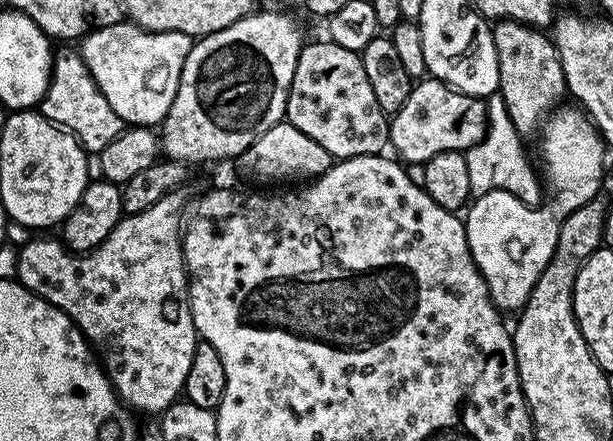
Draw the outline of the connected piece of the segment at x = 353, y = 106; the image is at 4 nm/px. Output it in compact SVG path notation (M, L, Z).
M330 39L302 44L287 95L284 120L299 127L303 135L311 135L311 139L315 139L315 143L319 143L319 147L335 159L372 157L389 145L390 118L379 107L379 99L375 99L375 90L367 79L367 71L363 71L360 52L337 46Z

